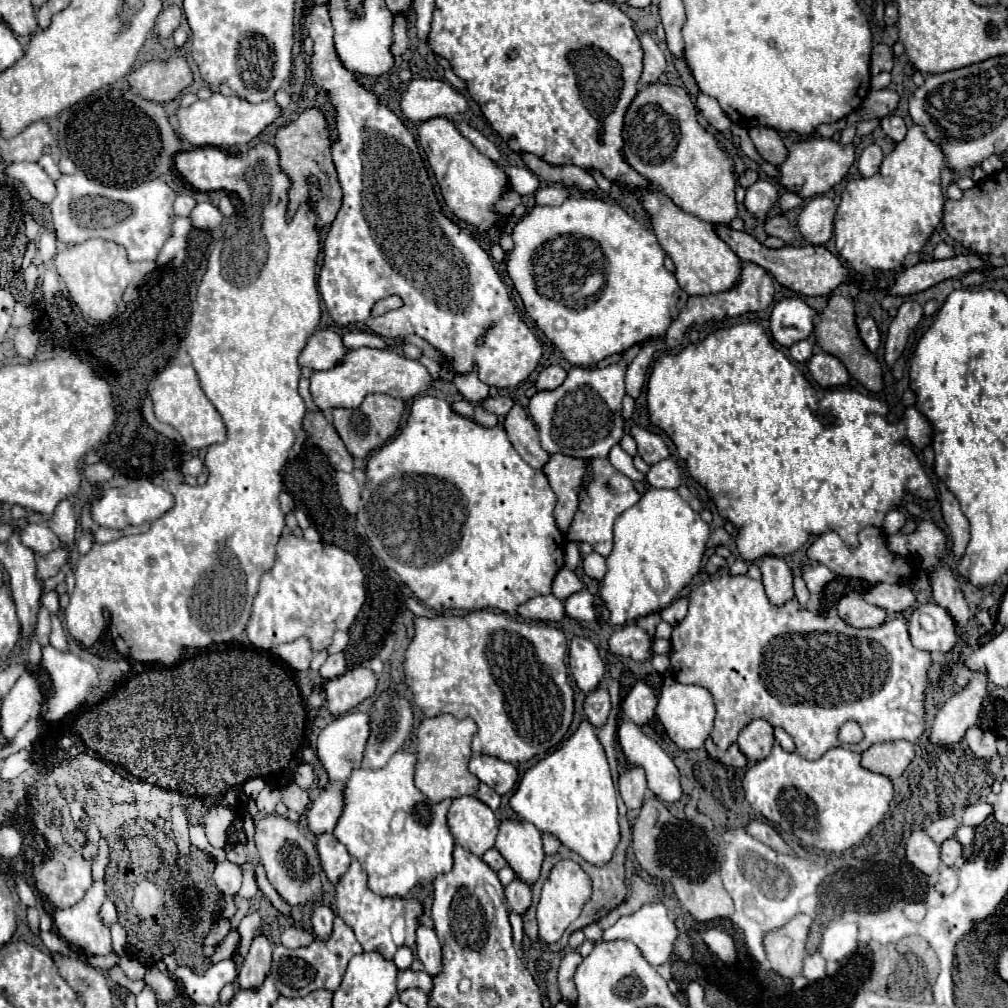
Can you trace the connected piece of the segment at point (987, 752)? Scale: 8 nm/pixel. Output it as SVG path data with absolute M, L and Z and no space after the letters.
M974 725L966 731L964 739L968 741L974 755L980 757L980 759L990 759L990 757L997 754L997 737L994 737L992 731L986 731L986 729L980 729L978 725Z

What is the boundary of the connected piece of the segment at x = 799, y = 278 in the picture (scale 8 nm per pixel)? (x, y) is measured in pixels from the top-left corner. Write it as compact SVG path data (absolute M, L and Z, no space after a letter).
M714 225L716 235L742 259L742 261L752 261L766 271L770 271L784 287L790 287L802 295L828 295L834 291L840 283L846 281L850 275L848 269L826 249L826 247L782 247L782 249L766 249L762 243L758 243L752 235L734 231L728 225Z

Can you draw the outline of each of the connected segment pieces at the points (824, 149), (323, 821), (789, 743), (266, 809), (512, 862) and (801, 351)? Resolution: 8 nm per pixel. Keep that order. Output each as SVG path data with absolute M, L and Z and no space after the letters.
M808 137L804 141L798 141L790 147L788 159L782 163L782 187L788 191L798 193L800 197L812 197L812 195L822 195L836 183L844 179L848 173L850 165L854 163L856 155L856 145L842 145L840 141L834 139L824 139L824 137Z
M332 781L308 807L308 811L304 813L308 829L314 835L322 835L322 833L332 833L338 819L340 819L340 811L344 809L344 799L342 799L342 789L344 783Z
M774 727L774 739L784 747L784 751L794 751L794 741L782 727Z
M266 786L255 799L256 807L262 815L272 815L280 801L280 791Z
M518 819L502 821L500 833L496 837L496 849L500 855L504 855L506 863L522 883L534 885L538 881L544 849L542 835L534 825L522 823Z
M812 339L798 341L798 343L794 343L794 345L790 347L792 359L796 359L796 361L800 361L800 363L808 361L808 359L812 357L812 353L814 353L814 343L812 343Z

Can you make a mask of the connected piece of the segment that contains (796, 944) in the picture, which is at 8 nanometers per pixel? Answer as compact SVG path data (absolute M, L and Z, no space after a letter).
M808 915L794 917L782 929L766 935L764 947L768 961L776 973L794 979L802 973L802 959L806 955L806 937L812 919Z

